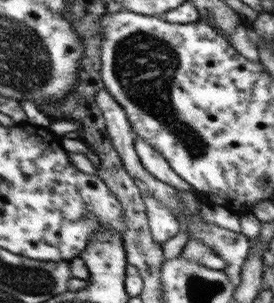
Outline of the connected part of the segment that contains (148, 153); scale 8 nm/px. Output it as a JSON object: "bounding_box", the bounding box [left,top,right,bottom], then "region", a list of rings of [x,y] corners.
{"bounding_box":[134,136,194,192],"region":[[[137,136],[134,145],[141,164],[143,164],[155,178],[162,180],[172,188],[194,192],[191,184],[187,184],[187,181],[183,180],[183,177],[179,176],[171,166],[169,166],[167,159],[161,156],[154,148],[151,148],[145,140]]]}

